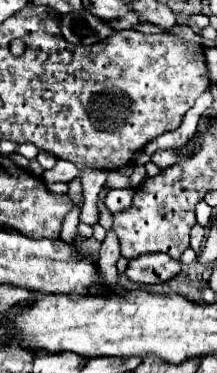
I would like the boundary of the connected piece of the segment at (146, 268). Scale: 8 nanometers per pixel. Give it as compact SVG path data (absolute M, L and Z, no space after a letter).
M154 253L152 257L136 257L136 261L130 261L126 269L126 277L134 283L154 285L174 279L180 271L182 271L180 261L172 261L172 257L164 257L164 253Z

